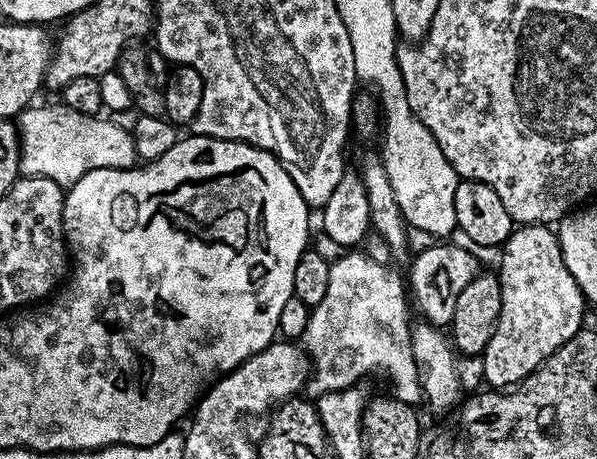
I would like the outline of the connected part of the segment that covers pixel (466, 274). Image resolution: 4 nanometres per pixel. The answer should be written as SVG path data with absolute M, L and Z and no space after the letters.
M436 242L432 247L417 253L412 258L414 260L410 276L408 275L408 290L415 309L417 306L420 316L437 328L451 325L459 293L480 272L479 257L477 260L471 249L468 251L462 246L450 243Z

